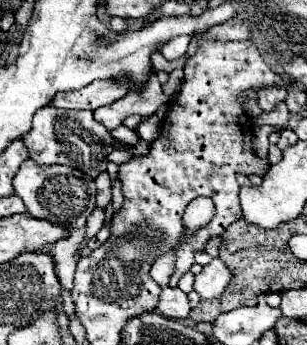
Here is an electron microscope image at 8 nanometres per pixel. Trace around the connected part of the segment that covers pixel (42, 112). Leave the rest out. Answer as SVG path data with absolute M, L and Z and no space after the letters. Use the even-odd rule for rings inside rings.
M50 105L38 109L32 121L32 129L22 137L22 141L30 151L30 159L42 165L70 165L74 169L82 169L92 179L106 171L108 155L112 153L112 135L102 123L94 119L92 111L70 113L64 109L54 109Z

